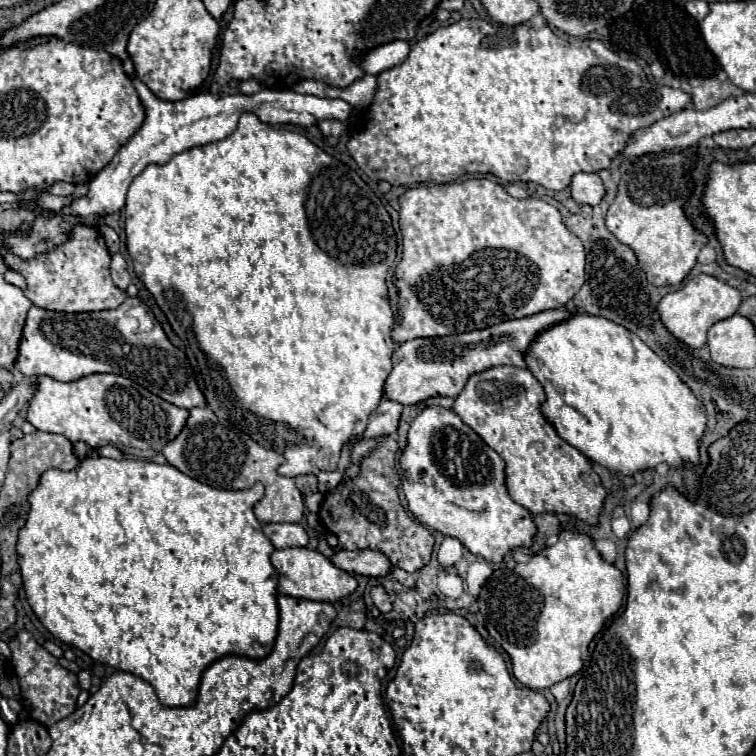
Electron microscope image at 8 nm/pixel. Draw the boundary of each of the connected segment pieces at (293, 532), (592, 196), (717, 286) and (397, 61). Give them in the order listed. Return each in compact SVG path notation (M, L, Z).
M267 523L263 525L263 533L271 539L275 549L305 547L309 543L309 535L299 523Z
M577 173L577 175L573 175L573 181L571 181L571 195L579 205L587 203L587 205L595 207L605 197L605 185L603 185L603 181L601 181L601 177L597 173Z
M697 275L697 277L689 279L681 289L677 289L673 293L667 293L659 301L657 311L659 311L663 327L673 337L677 337L679 341L683 341L685 345L689 345L693 349L699 349L707 343L709 327L715 325L721 319L727 319L727 317L735 315L739 305L741 305L741 293L735 287L715 279L711 275Z
M393 41L387 45L381 45L373 51L369 51L363 59L361 65L365 67L365 73L379 75L385 69L391 69L395 65L401 65L409 55L409 43L405 41Z

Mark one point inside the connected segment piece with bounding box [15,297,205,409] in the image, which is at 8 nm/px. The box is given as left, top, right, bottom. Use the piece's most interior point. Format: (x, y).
(110, 343)

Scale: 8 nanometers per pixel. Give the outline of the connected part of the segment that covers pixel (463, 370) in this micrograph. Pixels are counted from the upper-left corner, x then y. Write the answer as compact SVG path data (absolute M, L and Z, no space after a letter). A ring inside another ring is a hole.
M559 307L559 309L541 311L523 319L503 321L481 331L407 341L399 345L393 353L393 371L387 379L385 395L389 399L397 399L403 405L413 405L435 395L457 397L463 385L467 383L467 377L473 373L485 371L489 367L499 367L499 365L527 367L523 357L527 347L537 339L537 335L561 321L567 321L571 315L573 315L573 309Z

